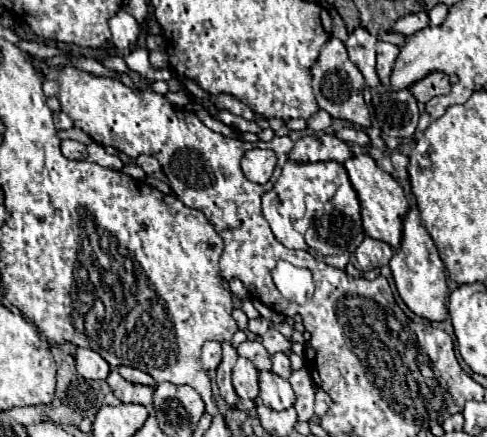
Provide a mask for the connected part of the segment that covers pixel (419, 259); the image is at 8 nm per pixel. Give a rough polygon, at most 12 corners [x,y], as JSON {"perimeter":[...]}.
{"perimeter":[[412,206],[390,260],[416,316],[446,320],[448,286],[434,240]]}

